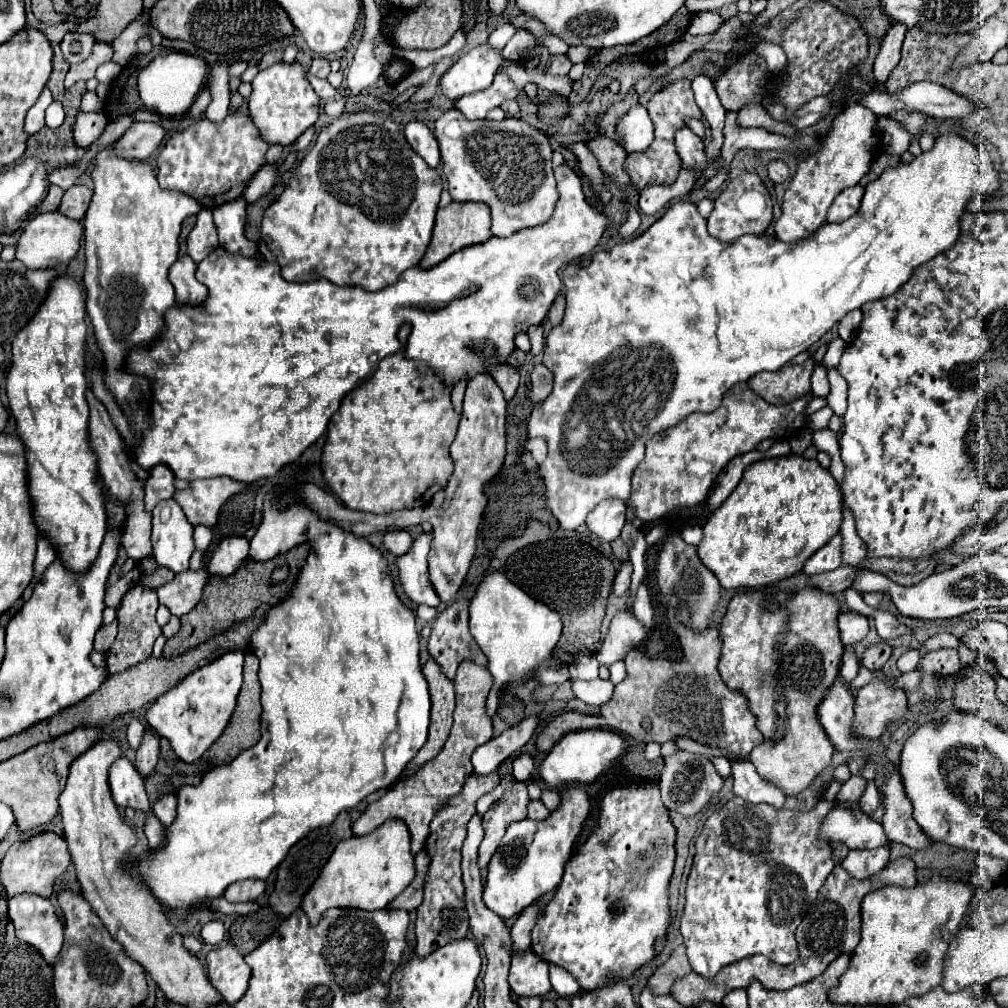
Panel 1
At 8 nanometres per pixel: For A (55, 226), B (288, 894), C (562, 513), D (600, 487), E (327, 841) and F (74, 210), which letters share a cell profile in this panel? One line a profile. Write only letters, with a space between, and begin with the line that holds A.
A
B E
C D
F

